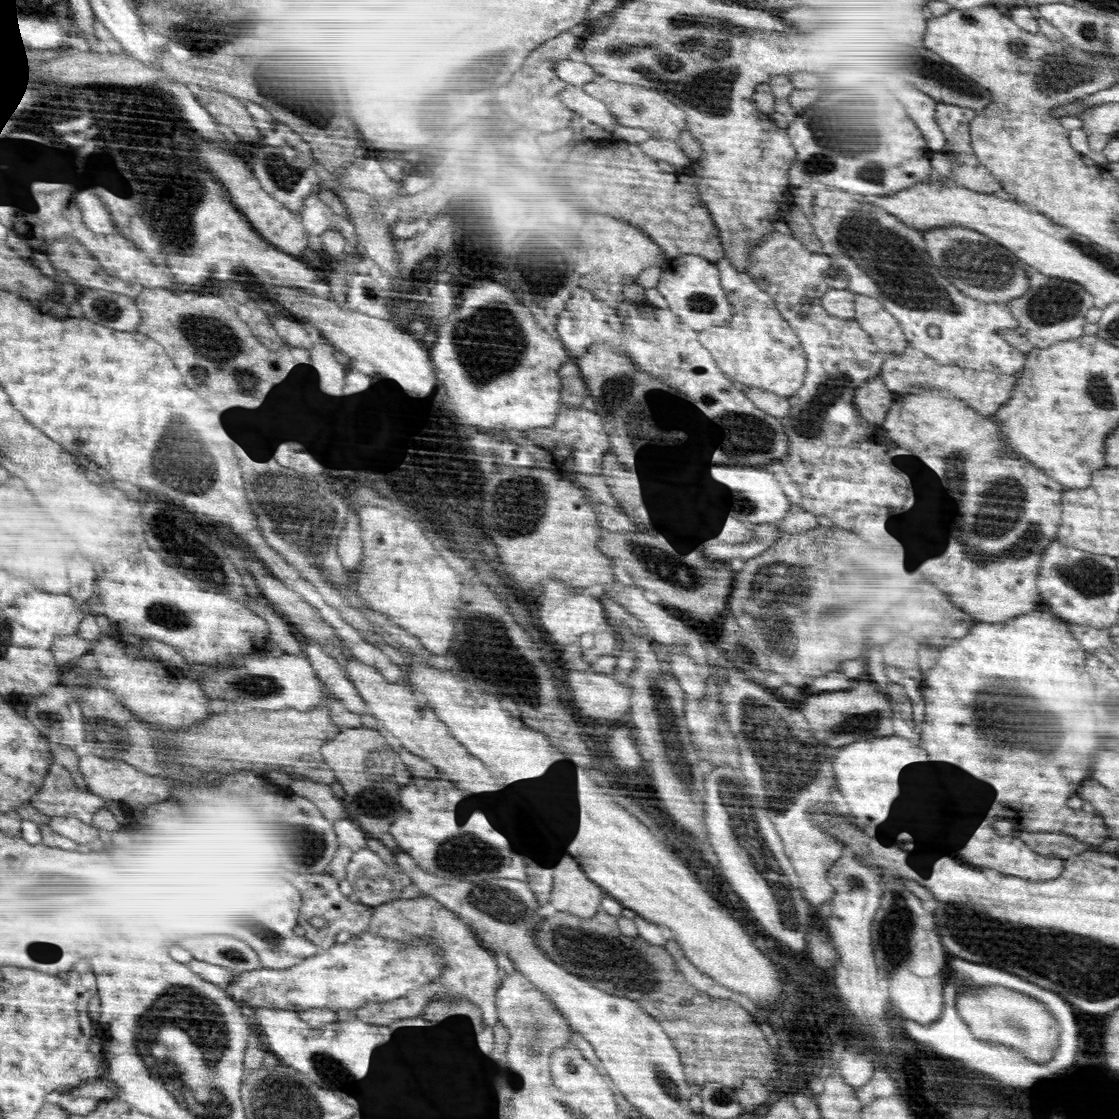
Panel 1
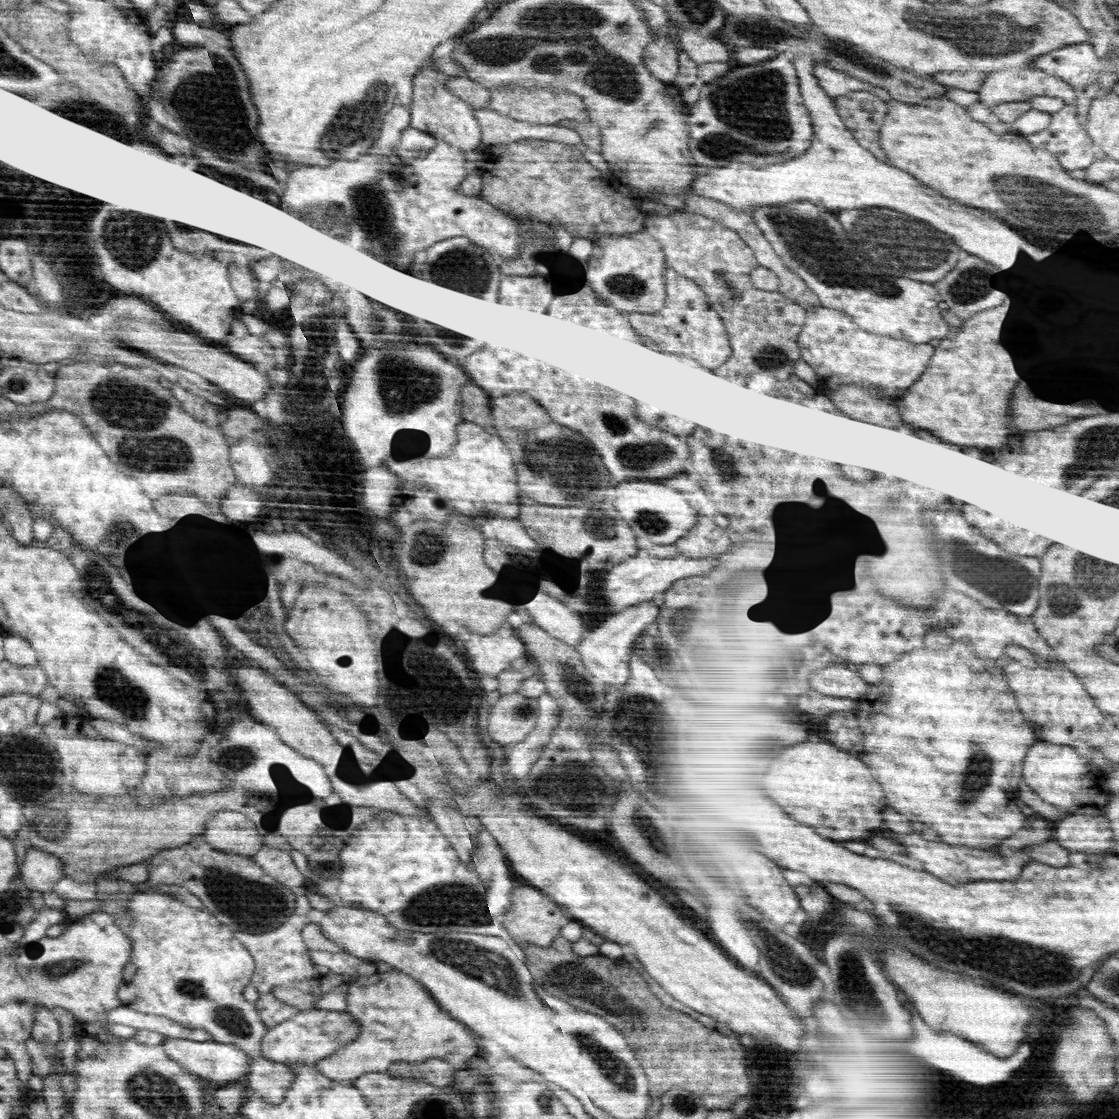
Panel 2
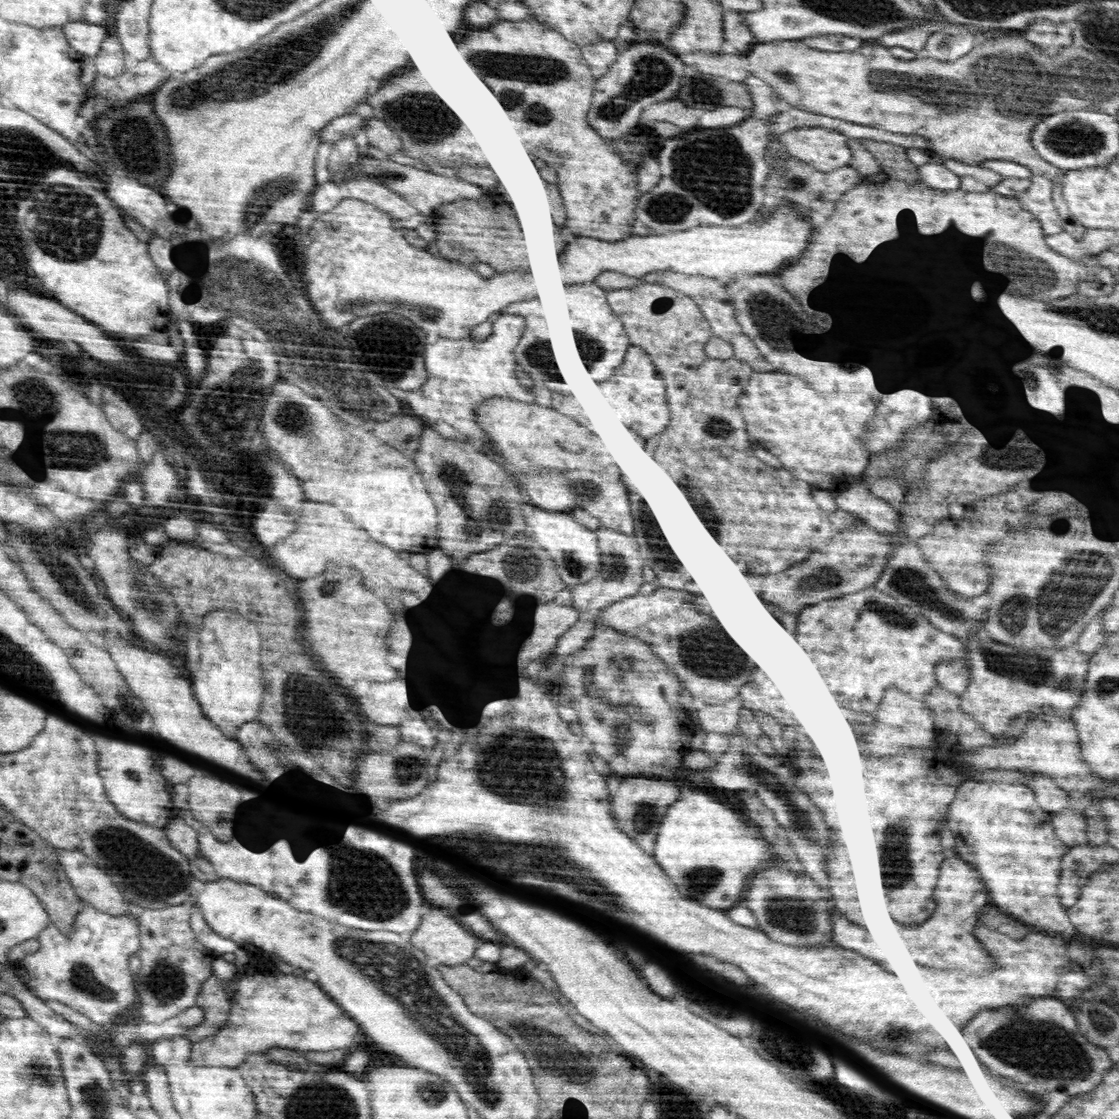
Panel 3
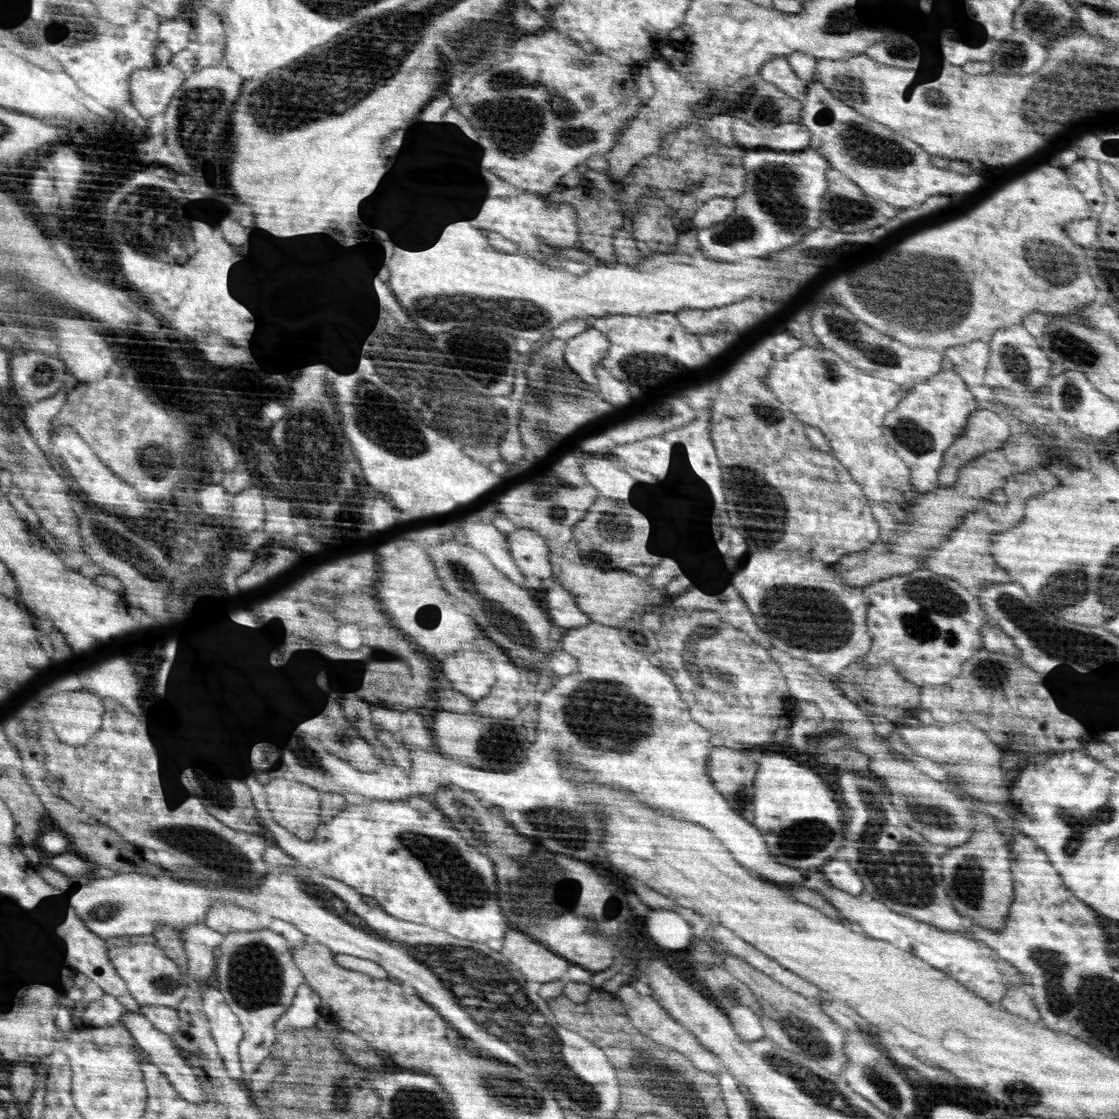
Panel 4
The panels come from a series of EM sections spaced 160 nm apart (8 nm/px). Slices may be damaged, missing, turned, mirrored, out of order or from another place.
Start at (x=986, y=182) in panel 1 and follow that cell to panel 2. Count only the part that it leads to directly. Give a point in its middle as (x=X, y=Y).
(x=864, y=114)

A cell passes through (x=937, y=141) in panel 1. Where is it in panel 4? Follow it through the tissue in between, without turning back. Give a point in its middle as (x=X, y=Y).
(x=886, y=166)

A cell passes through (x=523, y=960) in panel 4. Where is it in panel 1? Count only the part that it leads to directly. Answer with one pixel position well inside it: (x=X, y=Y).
(x=575, y=894)

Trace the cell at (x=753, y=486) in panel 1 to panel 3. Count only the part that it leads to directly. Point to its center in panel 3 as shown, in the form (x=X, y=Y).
(x=576, y=548)

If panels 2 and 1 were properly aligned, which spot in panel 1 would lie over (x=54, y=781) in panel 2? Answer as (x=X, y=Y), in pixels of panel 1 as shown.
(x=108, y=698)

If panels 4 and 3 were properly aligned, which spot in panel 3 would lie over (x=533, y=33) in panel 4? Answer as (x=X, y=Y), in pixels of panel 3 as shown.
(x=478, y=16)

